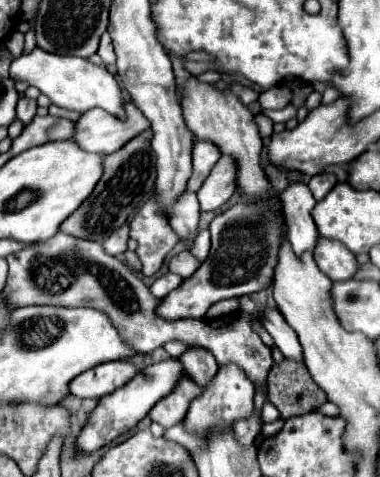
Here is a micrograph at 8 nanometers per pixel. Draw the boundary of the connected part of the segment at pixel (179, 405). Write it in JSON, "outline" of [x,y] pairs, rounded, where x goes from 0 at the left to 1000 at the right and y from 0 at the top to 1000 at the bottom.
{"outline":[[[479,788],[463,805],[463,813],[432,830],[421,843],[405,847],[405,855],[389,864],[389,872],[416,885],[432,897],[447,897],[453,889],[468,889],[474,881],[484,881],[489,864],[495,864],[495,847],[526,830],[526,809],[516,809],[516,801],[505,801],[500,788]]]}

